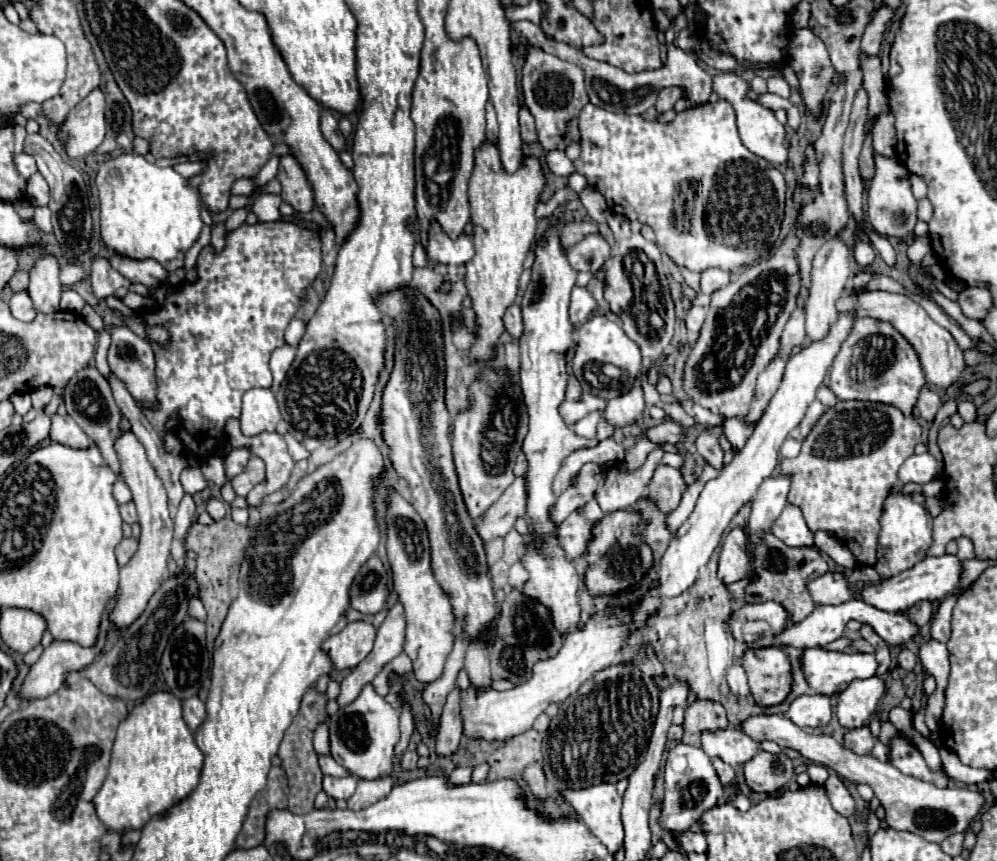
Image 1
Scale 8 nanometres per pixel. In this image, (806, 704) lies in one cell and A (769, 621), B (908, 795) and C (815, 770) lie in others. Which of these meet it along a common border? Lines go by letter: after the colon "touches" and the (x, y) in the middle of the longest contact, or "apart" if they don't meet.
A: apart
B: touches (793, 722)
C: apart

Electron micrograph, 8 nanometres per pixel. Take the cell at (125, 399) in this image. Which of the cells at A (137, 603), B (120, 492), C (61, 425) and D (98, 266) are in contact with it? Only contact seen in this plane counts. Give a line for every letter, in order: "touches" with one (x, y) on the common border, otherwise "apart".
A: touches (153, 470)
B: apart
C: apart
D: apart

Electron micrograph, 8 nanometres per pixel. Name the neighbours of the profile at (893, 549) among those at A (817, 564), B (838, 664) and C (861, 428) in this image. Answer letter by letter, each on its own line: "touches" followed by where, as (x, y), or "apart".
A: apart
B: apart
C: touches (879, 526)

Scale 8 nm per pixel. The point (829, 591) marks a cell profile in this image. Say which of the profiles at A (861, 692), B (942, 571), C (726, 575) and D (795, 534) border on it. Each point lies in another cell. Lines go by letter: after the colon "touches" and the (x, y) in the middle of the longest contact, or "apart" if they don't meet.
A: apart
B: touches (852, 590)
C: apart
D: apart

